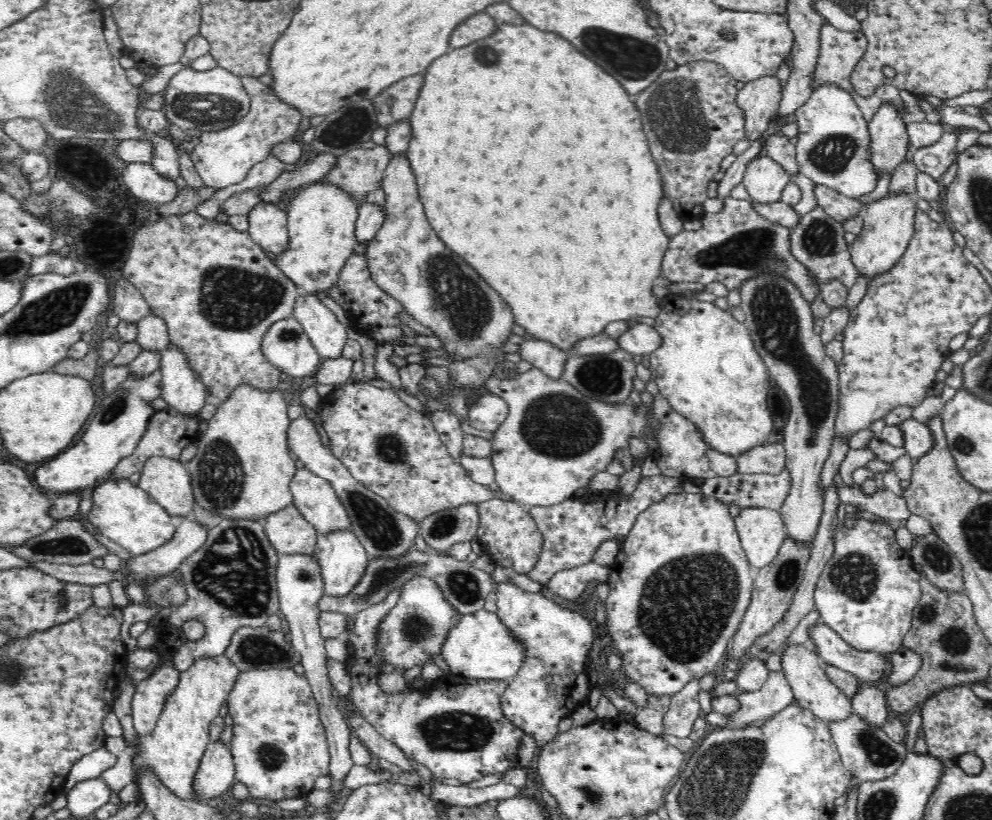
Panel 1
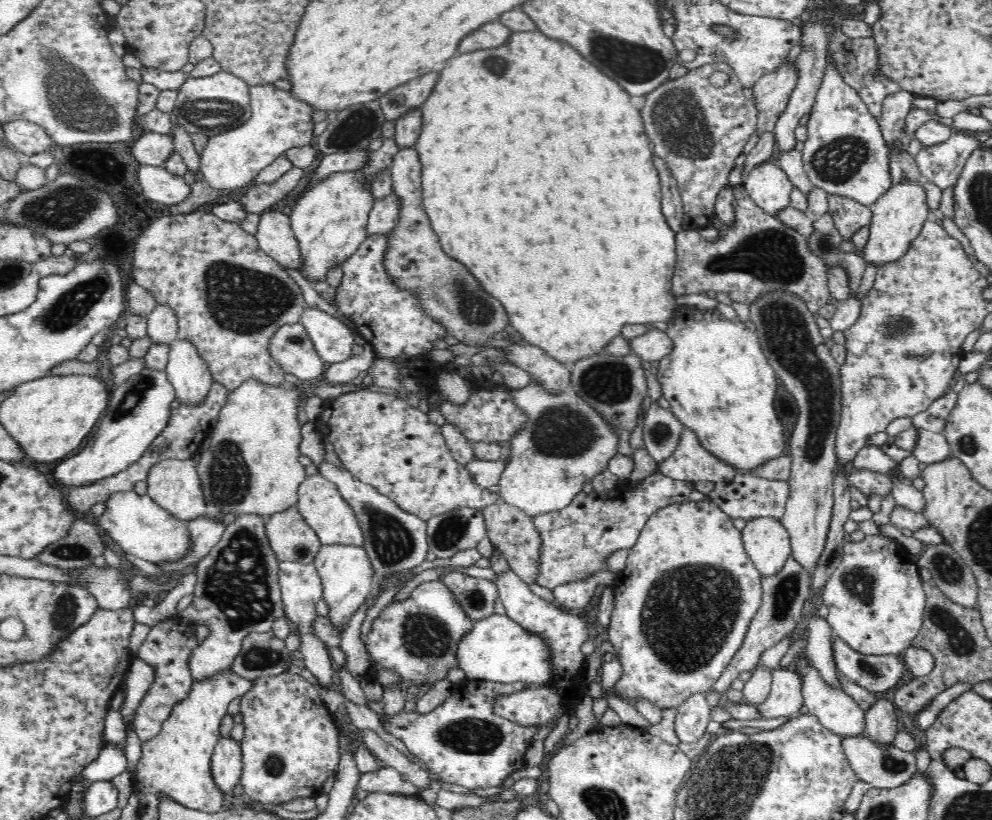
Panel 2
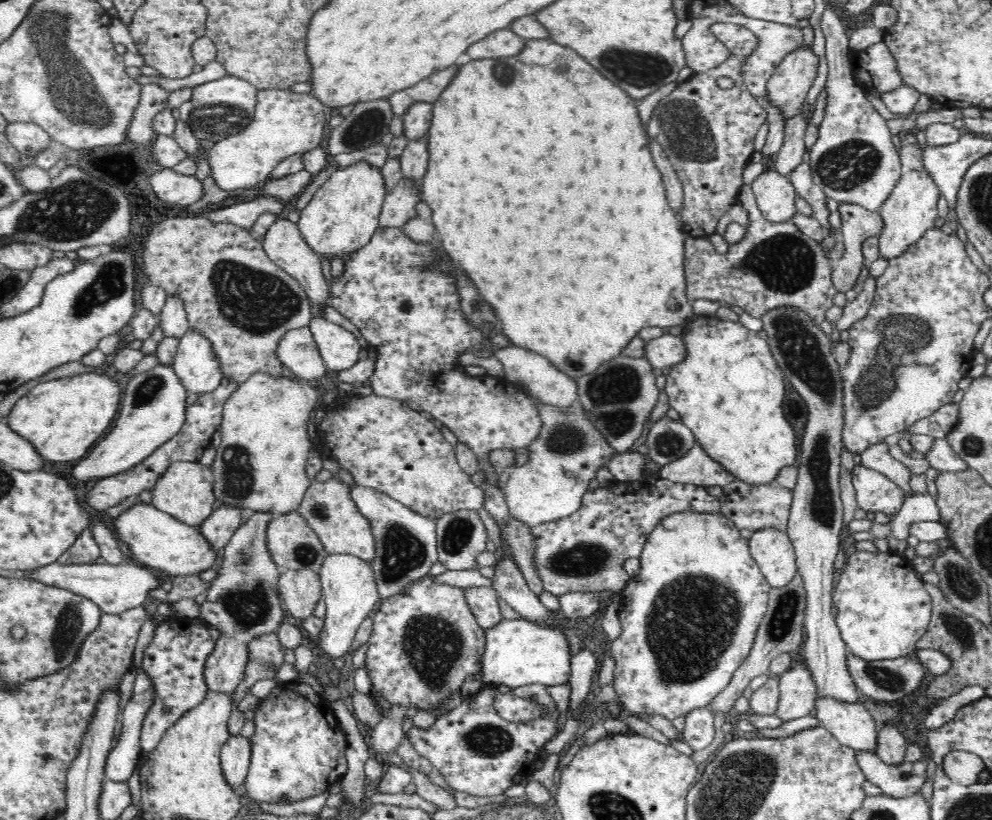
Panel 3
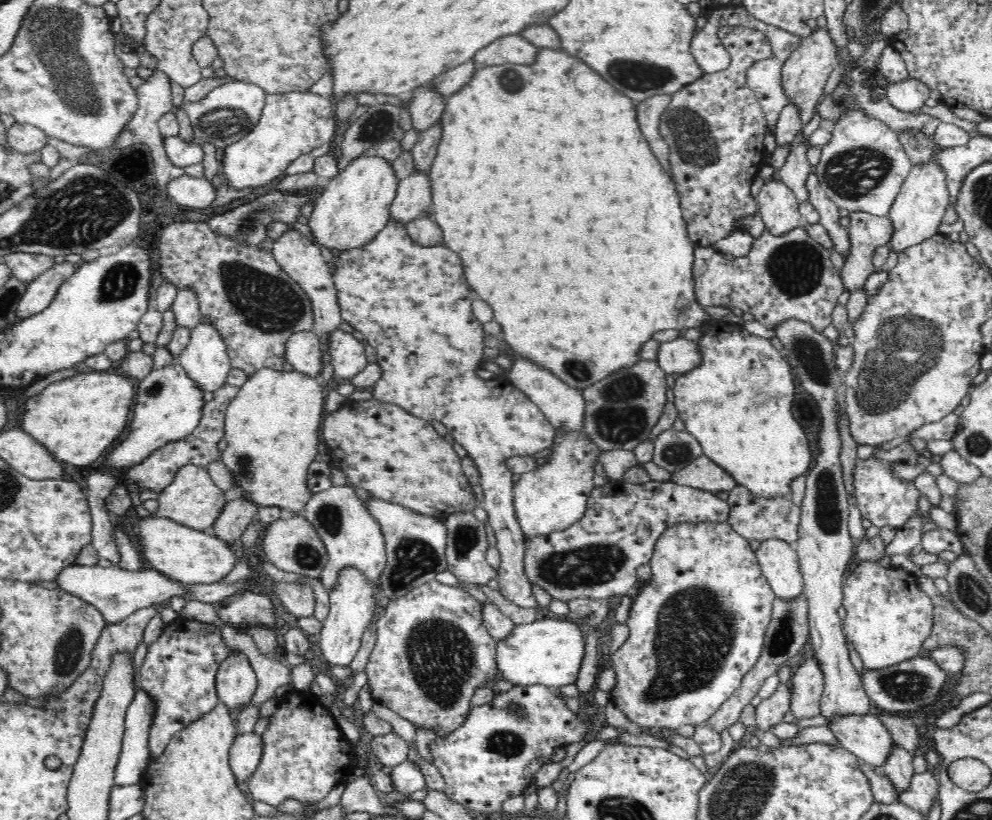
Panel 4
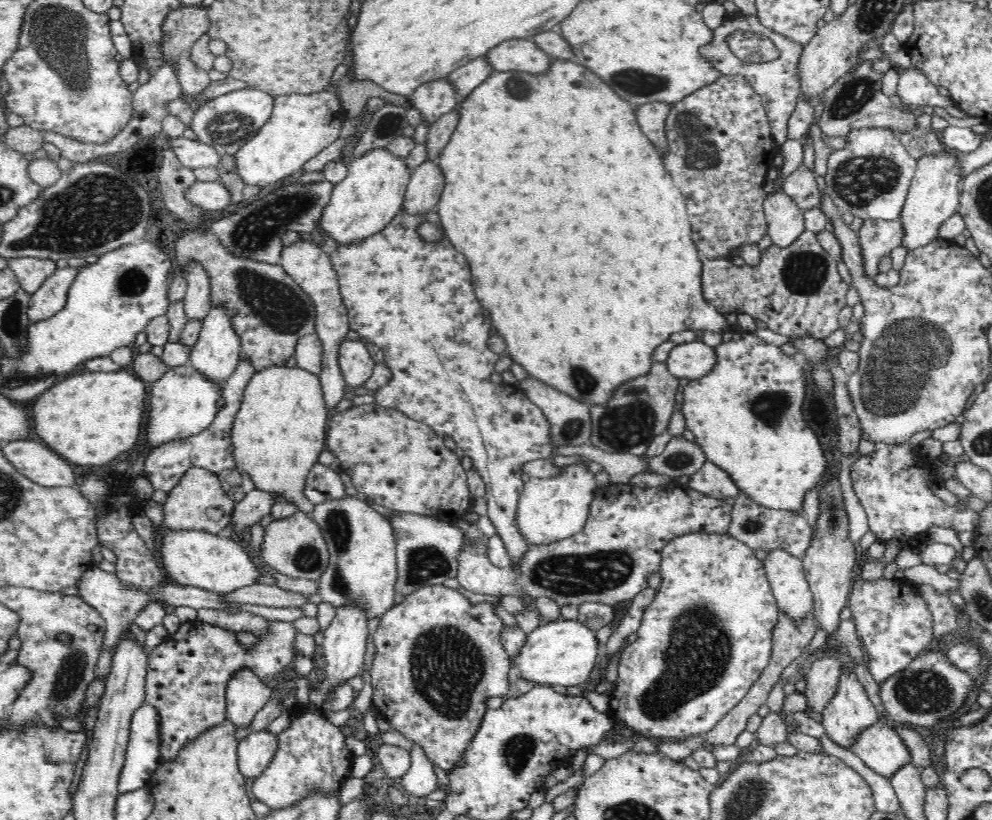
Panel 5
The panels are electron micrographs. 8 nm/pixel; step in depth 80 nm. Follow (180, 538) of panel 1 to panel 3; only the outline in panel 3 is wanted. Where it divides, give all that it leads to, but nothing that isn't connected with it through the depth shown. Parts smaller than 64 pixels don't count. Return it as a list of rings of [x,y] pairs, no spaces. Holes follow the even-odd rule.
[[[224,505],[217,507],[198,529],[213,548],[221,550],[240,526],[244,526],[243,510],[234,505]]]

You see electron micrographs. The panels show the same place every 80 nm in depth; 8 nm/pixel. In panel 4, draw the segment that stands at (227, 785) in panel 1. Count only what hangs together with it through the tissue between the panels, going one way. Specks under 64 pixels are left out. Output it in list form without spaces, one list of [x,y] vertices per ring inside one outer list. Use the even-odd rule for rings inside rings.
[[[238,733],[230,747],[230,768],[236,780],[248,780],[263,755],[263,738],[258,733]]]

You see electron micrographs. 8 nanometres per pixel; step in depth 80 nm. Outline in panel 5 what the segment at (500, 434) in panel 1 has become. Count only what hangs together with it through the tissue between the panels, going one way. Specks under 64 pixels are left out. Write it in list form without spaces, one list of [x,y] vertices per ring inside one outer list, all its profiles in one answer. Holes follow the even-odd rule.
[[[566,466],[560,478],[536,478],[524,484],[517,504],[515,526],[528,545],[548,545],[579,533],[588,522],[592,498],[595,497],[594,475],[586,466]]]

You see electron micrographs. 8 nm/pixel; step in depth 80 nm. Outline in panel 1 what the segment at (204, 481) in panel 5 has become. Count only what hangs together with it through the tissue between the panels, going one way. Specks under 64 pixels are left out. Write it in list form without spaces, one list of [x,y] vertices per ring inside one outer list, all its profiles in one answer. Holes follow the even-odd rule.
[[[150,458],[141,470],[139,487],[171,516],[191,517],[197,505],[188,469],[179,460]]]

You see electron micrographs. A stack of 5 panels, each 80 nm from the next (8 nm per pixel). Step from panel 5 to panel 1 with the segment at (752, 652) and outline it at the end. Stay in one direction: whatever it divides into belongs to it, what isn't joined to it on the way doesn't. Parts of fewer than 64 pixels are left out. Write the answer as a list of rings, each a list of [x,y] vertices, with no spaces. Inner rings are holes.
[[[703,493],[669,494],[653,503],[637,516],[621,546],[607,580],[610,592],[603,624],[610,643],[622,654],[624,684],[639,684],[648,696],[662,698],[659,703],[667,702],[692,679],[699,682],[706,675],[714,676],[723,667],[728,644],[748,610],[755,579],[750,575],[749,560],[729,508]]]

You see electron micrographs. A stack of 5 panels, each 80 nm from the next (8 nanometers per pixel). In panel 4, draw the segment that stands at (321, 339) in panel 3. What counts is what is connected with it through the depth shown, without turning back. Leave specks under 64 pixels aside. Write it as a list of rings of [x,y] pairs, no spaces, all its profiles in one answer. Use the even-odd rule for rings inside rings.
[[[342,329],[332,334],[328,353],[336,377],[349,383],[370,363],[364,351],[364,341],[356,333],[346,333]]]

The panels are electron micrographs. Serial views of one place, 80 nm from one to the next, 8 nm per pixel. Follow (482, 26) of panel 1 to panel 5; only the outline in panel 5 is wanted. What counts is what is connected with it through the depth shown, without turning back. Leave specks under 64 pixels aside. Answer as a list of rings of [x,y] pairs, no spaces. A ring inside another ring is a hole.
[[[512,39],[501,42],[485,56],[496,71],[525,71],[544,75],[549,70],[550,57],[534,40]]]

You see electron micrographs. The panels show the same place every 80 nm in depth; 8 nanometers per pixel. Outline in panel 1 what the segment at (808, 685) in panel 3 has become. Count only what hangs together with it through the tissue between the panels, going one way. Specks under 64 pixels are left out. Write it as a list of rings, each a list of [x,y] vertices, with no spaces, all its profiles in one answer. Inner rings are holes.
[[[769,671],[769,677],[759,691],[738,694],[741,709],[732,716],[736,728],[744,727],[754,720],[769,720],[777,712],[792,705],[794,693],[784,671]]]

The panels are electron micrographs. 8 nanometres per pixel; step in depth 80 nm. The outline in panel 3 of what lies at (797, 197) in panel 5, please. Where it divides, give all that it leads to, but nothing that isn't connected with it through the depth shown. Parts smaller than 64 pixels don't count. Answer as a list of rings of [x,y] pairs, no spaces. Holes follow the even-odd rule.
[[[804,115],[798,117],[789,117],[785,124],[785,139],[784,144],[777,152],[777,159],[771,162],[773,171],[778,171],[788,181],[791,182],[792,174],[798,170],[798,165],[801,165],[804,158],[804,153],[807,148],[804,144],[804,132],[806,130],[806,122]]]

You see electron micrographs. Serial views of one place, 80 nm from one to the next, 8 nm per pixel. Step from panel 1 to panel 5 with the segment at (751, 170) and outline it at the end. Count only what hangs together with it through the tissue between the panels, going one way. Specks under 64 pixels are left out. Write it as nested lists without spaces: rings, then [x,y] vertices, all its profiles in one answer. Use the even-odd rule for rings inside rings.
[[[779,187],[764,201],[767,234],[779,247],[788,247],[805,230],[805,220],[800,207]]]

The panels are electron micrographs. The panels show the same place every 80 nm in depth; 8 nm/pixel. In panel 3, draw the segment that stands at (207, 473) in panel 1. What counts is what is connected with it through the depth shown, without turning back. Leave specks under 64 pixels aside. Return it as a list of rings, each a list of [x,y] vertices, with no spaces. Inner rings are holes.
[[[255,373],[226,400],[220,425],[222,444],[214,460],[213,492],[220,502],[258,512],[298,511],[312,482],[306,465],[313,441],[308,423],[319,406],[316,383]]]

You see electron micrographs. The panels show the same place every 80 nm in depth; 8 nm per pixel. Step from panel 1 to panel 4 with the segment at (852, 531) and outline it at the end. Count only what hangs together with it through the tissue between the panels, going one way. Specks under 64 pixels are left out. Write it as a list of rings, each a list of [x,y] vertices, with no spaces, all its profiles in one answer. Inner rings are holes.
[[[860,562],[854,570],[860,570],[860,574],[843,586],[844,608],[848,612],[843,631],[860,653],[864,666],[870,670],[885,669],[923,655],[923,642],[932,630],[934,605],[920,589],[918,578],[908,571],[886,570],[872,562]]]

